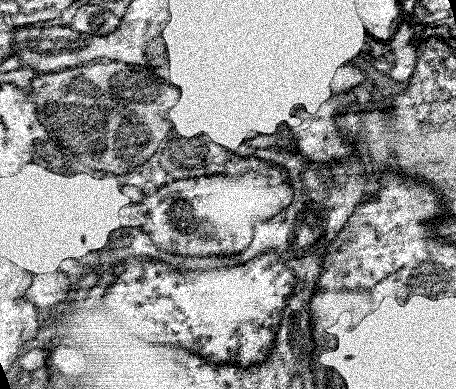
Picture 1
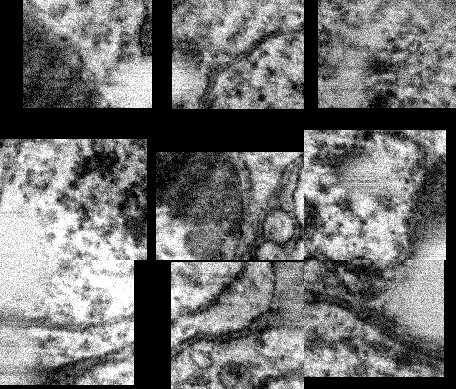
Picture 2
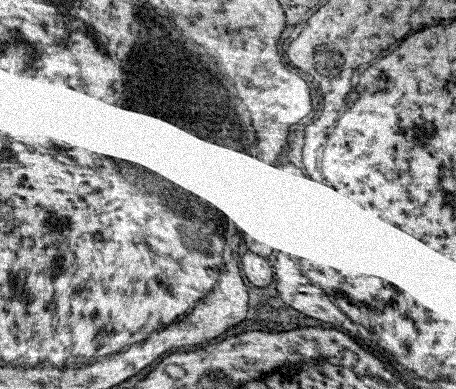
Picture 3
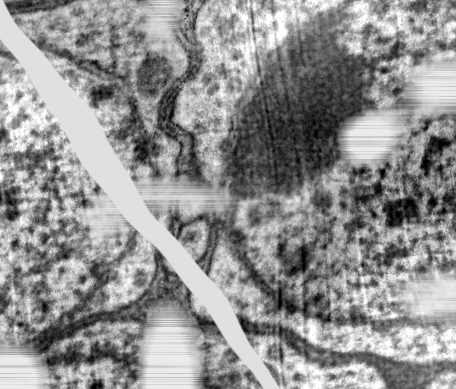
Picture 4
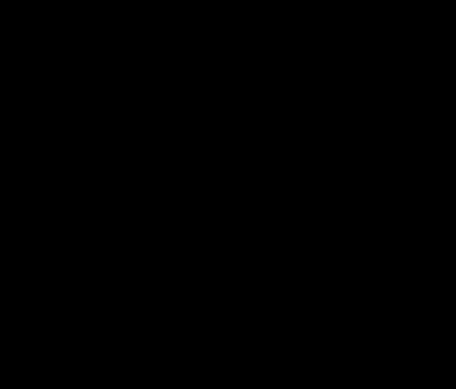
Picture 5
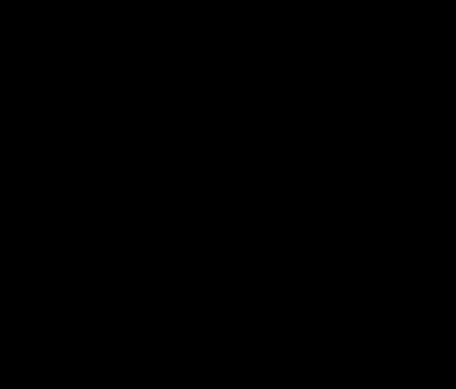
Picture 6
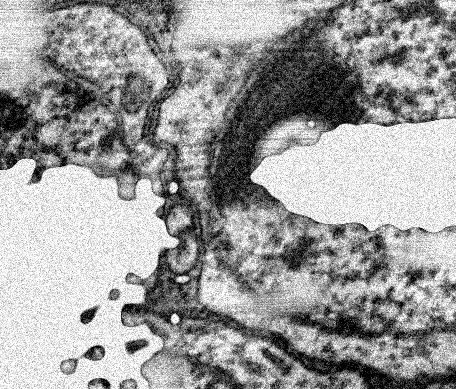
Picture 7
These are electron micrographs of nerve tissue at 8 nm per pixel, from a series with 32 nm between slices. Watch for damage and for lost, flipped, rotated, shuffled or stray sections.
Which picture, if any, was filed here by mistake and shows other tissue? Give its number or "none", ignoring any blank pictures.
1

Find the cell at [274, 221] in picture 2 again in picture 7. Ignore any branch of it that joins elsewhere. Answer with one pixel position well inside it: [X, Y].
[180, 218]

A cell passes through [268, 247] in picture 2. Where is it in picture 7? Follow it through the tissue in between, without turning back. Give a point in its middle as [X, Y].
[182, 252]

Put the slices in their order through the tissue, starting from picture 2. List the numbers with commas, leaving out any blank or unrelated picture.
2, 3, 4, 7

